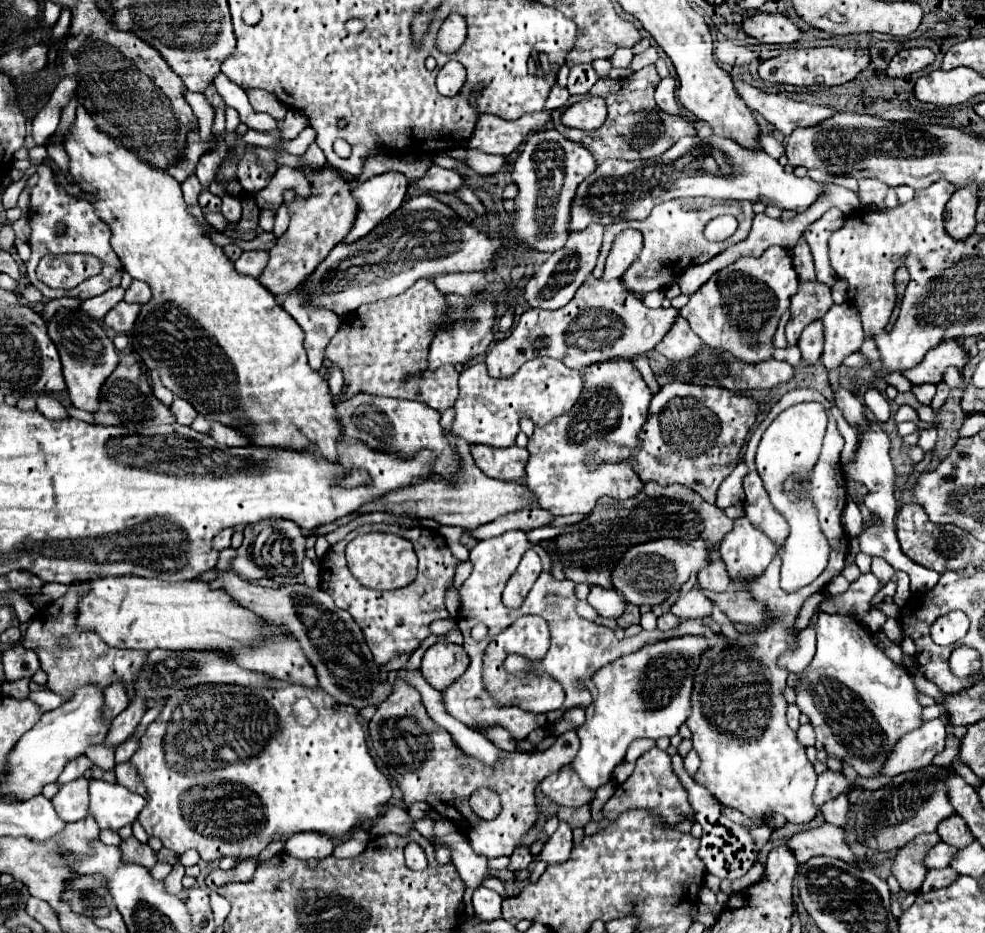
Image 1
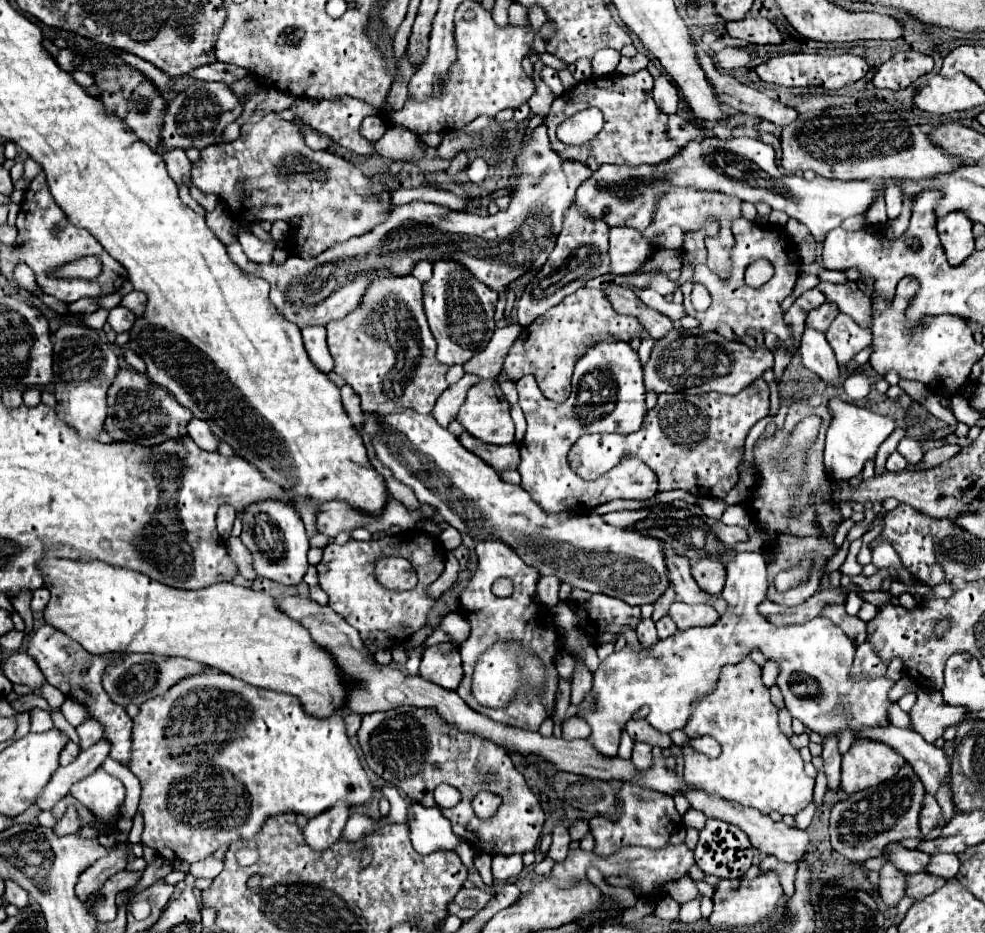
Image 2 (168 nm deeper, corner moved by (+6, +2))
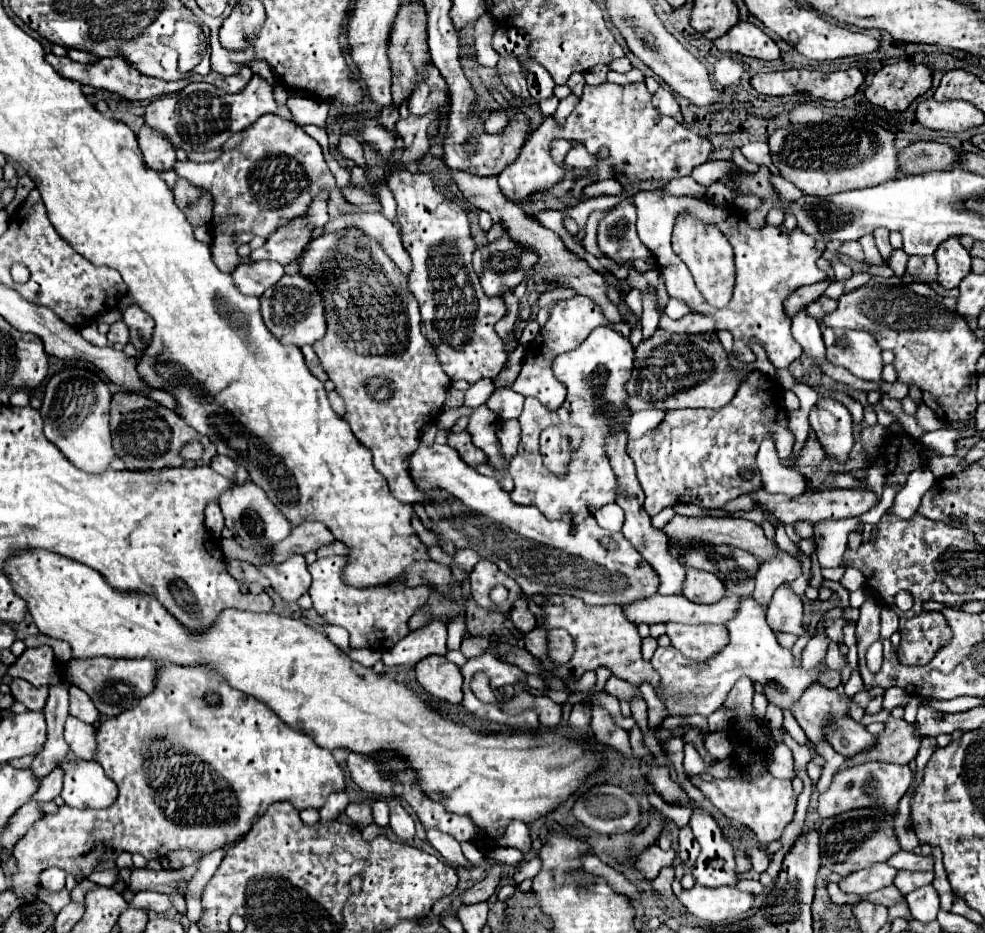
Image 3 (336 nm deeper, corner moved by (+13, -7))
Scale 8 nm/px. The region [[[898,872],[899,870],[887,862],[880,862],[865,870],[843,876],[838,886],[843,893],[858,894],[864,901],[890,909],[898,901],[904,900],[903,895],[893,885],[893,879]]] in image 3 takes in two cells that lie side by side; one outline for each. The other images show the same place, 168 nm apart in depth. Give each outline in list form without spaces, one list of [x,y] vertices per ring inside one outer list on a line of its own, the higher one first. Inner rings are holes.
[[[880,862],[865,870],[858,870],[848,876],[843,876],[838,886],[843,893],[865,897],[867,894],[876,893],[886,886],[893,885],[893,879],[898,872],[899,870],[887,862]]]
[[[895,885],[886,886],[884,889],[876,891],[876,893],[870,893],[861,898],[864,901],[882,905],[889,909],[890,907],[897,905],[898,901],[904,900],[903,895],[900,894]]]

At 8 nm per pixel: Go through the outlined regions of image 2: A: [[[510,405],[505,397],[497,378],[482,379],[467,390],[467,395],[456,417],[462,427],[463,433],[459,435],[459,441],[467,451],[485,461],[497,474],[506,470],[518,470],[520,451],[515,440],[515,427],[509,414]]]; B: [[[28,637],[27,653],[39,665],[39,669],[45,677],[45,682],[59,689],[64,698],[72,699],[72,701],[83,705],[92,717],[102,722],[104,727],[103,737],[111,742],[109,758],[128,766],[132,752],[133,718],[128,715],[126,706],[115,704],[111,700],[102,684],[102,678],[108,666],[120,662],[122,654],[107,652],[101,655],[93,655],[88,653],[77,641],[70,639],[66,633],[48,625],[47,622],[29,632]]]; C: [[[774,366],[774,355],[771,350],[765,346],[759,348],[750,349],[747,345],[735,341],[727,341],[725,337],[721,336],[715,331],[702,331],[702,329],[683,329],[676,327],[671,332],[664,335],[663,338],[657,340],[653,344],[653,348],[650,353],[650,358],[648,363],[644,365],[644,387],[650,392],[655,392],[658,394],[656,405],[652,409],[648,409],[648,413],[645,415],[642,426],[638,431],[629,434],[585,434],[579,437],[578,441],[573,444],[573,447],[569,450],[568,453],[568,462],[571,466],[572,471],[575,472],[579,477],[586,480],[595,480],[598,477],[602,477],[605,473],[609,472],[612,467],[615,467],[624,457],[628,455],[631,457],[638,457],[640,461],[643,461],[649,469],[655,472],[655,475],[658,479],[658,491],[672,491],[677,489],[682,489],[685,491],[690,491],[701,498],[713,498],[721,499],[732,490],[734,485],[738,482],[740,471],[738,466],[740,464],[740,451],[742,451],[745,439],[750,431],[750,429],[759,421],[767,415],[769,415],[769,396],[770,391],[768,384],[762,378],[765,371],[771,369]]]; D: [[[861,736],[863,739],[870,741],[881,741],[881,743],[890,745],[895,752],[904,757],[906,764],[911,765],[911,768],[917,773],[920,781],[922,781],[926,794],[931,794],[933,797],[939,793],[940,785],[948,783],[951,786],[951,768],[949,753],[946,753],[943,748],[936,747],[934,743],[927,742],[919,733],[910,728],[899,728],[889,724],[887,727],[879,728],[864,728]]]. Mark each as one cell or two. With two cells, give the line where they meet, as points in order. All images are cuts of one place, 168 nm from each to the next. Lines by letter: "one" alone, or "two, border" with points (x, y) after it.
A: two, border (464, 431), (467, 430), (484, 442), (499, 445), (512, 443)
B: one
C: two, border (761, 377), (755, 378), (734, 394), (715, 391), (658, 394)
D: one

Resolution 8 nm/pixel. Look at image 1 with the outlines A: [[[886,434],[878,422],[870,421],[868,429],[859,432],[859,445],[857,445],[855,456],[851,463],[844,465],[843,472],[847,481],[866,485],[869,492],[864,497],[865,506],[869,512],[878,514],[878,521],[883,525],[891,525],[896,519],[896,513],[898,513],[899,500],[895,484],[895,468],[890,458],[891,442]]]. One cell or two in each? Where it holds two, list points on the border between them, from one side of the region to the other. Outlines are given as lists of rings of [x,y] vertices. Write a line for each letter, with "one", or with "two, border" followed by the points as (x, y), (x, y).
A: one

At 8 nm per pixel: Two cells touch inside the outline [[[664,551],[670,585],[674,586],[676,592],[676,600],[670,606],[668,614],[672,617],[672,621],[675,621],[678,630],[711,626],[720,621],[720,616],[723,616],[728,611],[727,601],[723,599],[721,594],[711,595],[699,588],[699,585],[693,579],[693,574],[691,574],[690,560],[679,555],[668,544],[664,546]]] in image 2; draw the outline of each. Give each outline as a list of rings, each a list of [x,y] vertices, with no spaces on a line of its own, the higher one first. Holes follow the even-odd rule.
[[[670,545],[664,546],[670,585],[674,586],[676,600],[687,604],[707,604],[723,616],[728,611],[728,604],[723,596],[711,595],[699,588],[691,574],[690,560],[675,552]]]
[[[675,600],[668,611],[678,630],[687,630],[694,627],[711,626],[720,621],[716,609],[707,604],[687,604]]]

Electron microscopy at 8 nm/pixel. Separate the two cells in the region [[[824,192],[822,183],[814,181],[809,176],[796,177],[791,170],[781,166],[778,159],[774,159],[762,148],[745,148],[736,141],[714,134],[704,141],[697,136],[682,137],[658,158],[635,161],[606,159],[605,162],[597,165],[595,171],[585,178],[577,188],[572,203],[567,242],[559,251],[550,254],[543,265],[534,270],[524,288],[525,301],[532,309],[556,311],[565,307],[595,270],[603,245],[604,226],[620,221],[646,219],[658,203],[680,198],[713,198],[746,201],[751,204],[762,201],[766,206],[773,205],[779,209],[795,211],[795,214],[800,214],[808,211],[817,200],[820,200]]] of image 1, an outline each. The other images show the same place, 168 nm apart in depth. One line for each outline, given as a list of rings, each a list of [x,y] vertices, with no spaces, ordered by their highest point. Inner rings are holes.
[[[714,134],[704,141],[697,136],[685,136],[658,158],[635,161],[606,159],[597,165],[595,171],[577,188],[572,203],[569,231],[582,231],[592,224],[608,226],[610,223],[620,221],[641,221],[649,217],[653,207],[658,203],[680,198],[713,198],[746,201],[751,204],[762,201],[766,206],[773,205],[800,214],[808,211],[817,200],[820,200],[824,192],[822,183],[814,181],[809,176],[796,177],[791,170],[781,166],[778,159],[774,159],[762,148],[745,148],[736,141]]]
[[[592,224],[582,231],[570,231],[567,242],[559,251],[550,254],[543,265],[534,270],[524,288],[524,298],[532,309],[556,311],[571,302],[585,280],[592,276],[604,240],[604,226]]]

